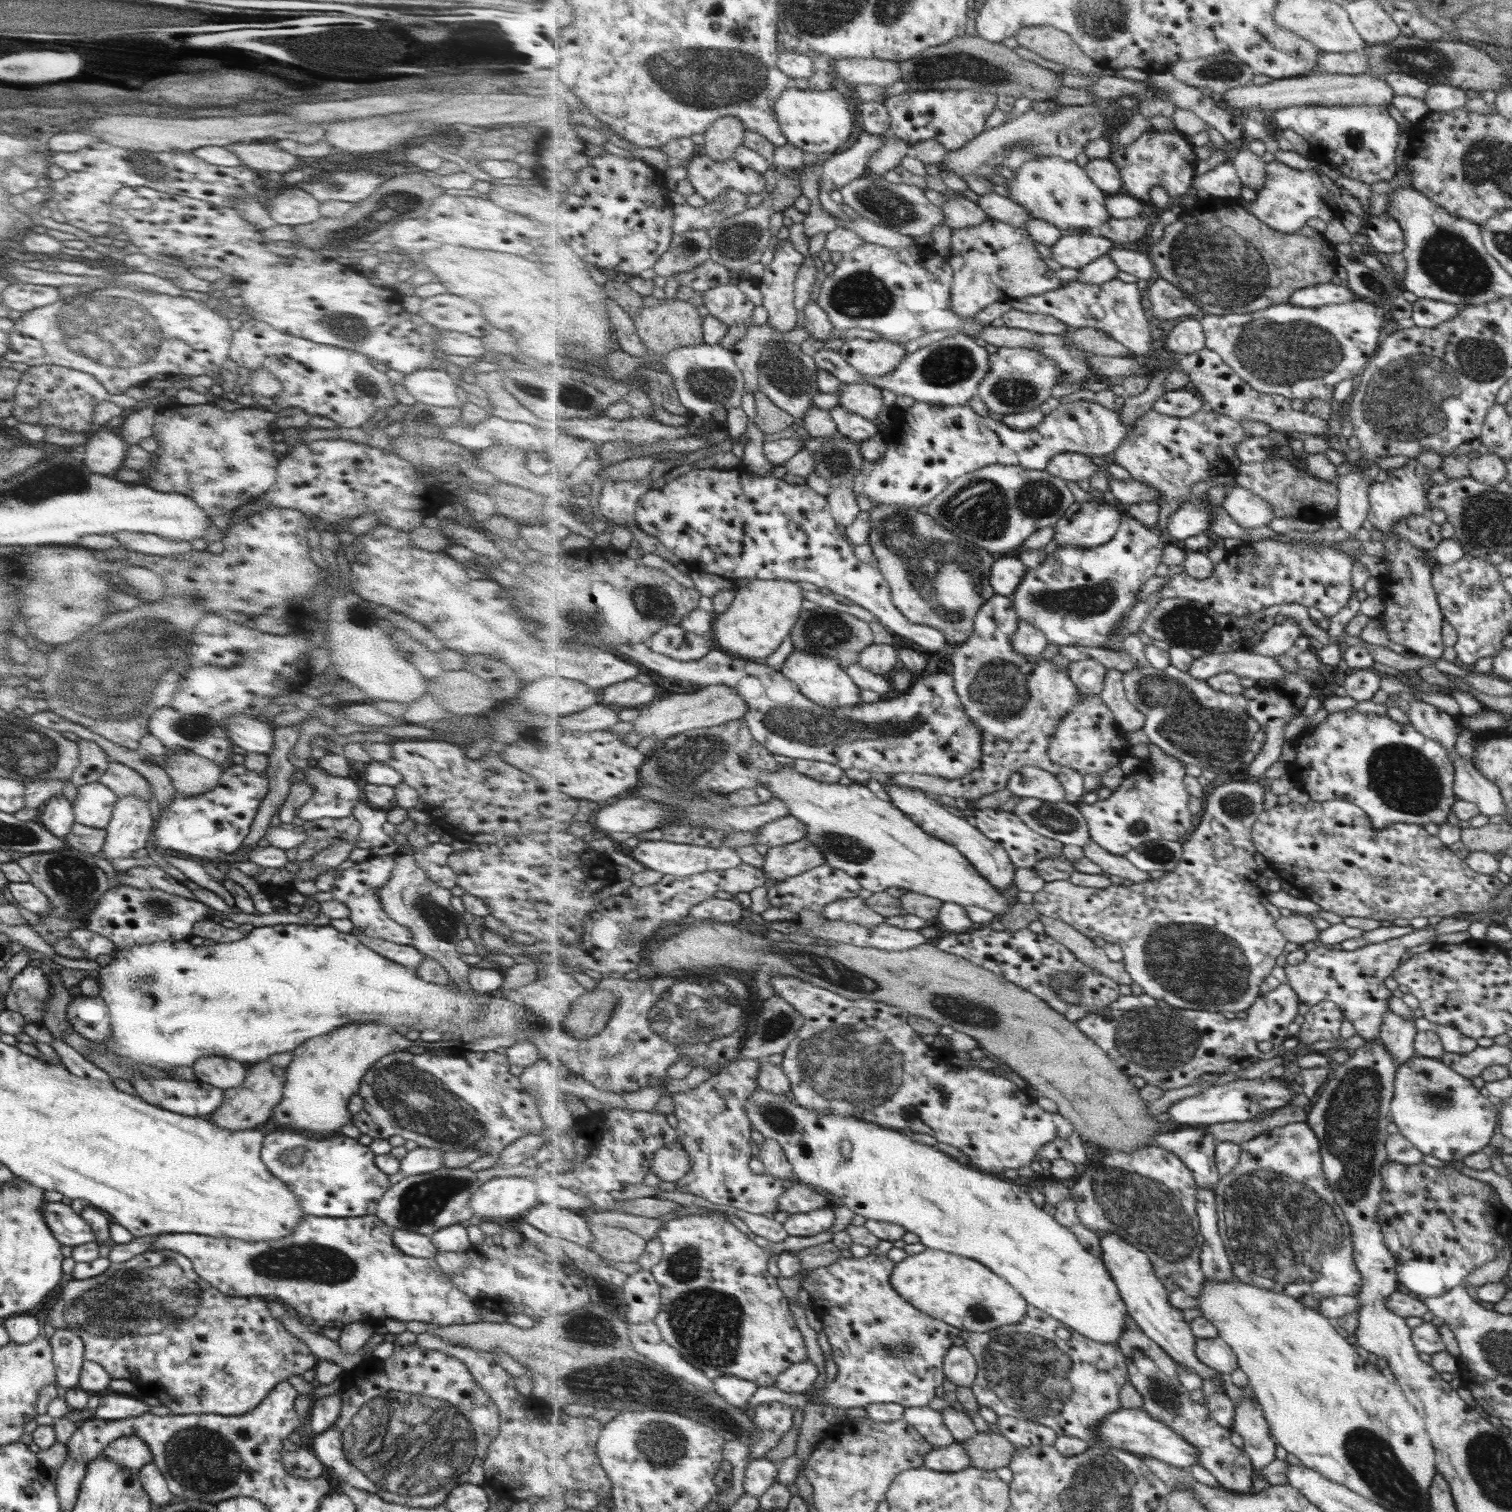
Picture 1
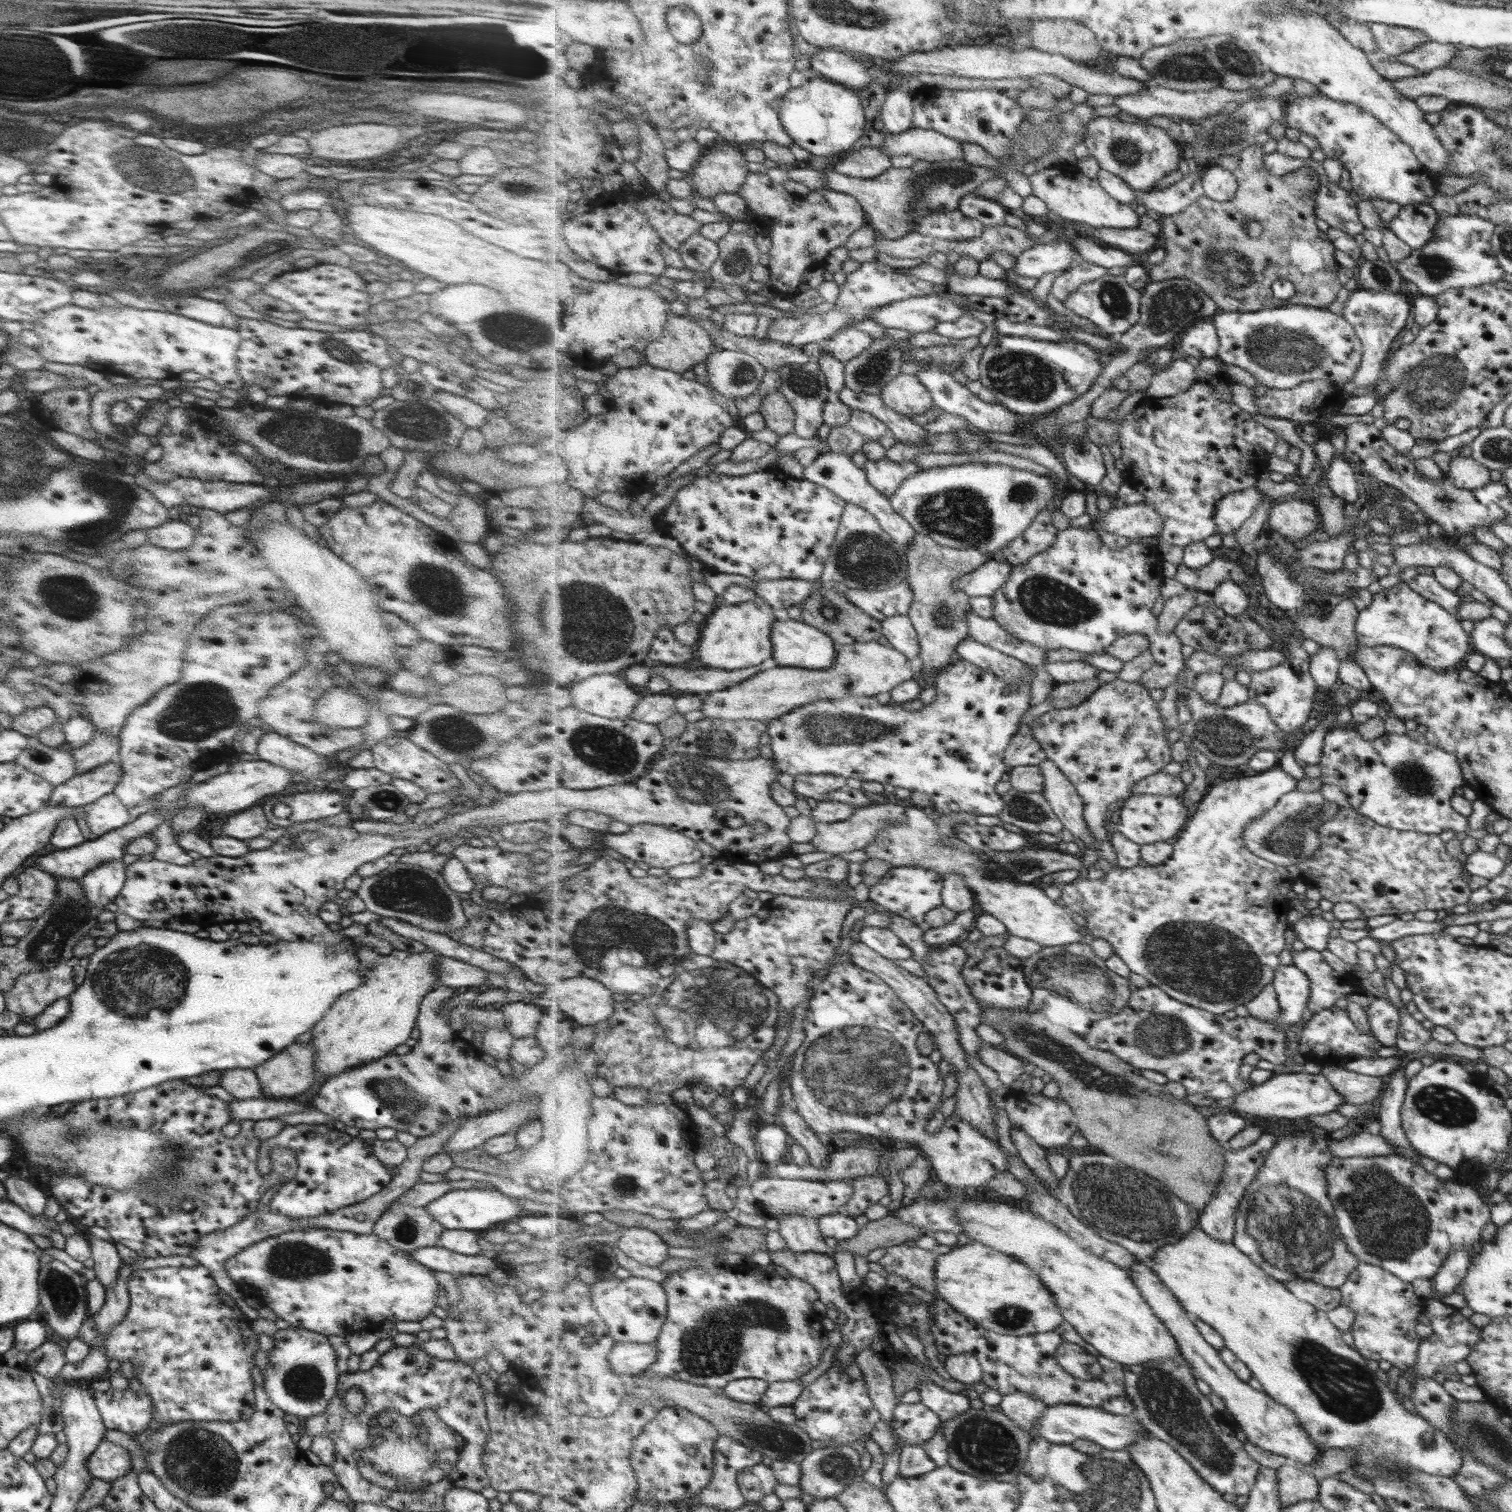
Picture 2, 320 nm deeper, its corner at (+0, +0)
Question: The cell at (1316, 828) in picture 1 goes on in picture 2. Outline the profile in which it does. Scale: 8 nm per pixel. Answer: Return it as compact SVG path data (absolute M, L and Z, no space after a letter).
M1341 807L1339 814L1335 818L1326 820L1320 828L1320 837L1322 838L1322 845L1320 849L1315 852L1315 856L1308 858L1297 865L1300 870L1299 878L1308 887L1315 887L1319 890L1322 898L1325 898L1332 903L1346 902L1354 904L1362 914L1363 919L1371 918L1371 916L1379 916L1379 914L1392 914L1399 915L1409 912L1409 914L1417 912L1417 910L1444 910L1449 912L1450 908L1453 908L1456 904L1467 904L1469 901L1469 893L1471 890L1468 888L1468 884L1463 882L1463 873L1461 871L1461 865L1457 861L1455 856L1448 854L1445 850L1444 842L1442 842L1436 834L1421 834L1413 831L1395 830L1393 827L1381 826L1380 823L1373 822L1372 819L1367 818L1360 812L1353 810L1352 807Z

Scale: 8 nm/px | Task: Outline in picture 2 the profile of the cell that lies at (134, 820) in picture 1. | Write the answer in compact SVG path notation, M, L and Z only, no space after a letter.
M113 860L91 869L80 879L81 890L86 902L91 908L104 908L107 902L113 902L113 899L119 894L125 881L125 865L120 860Z

